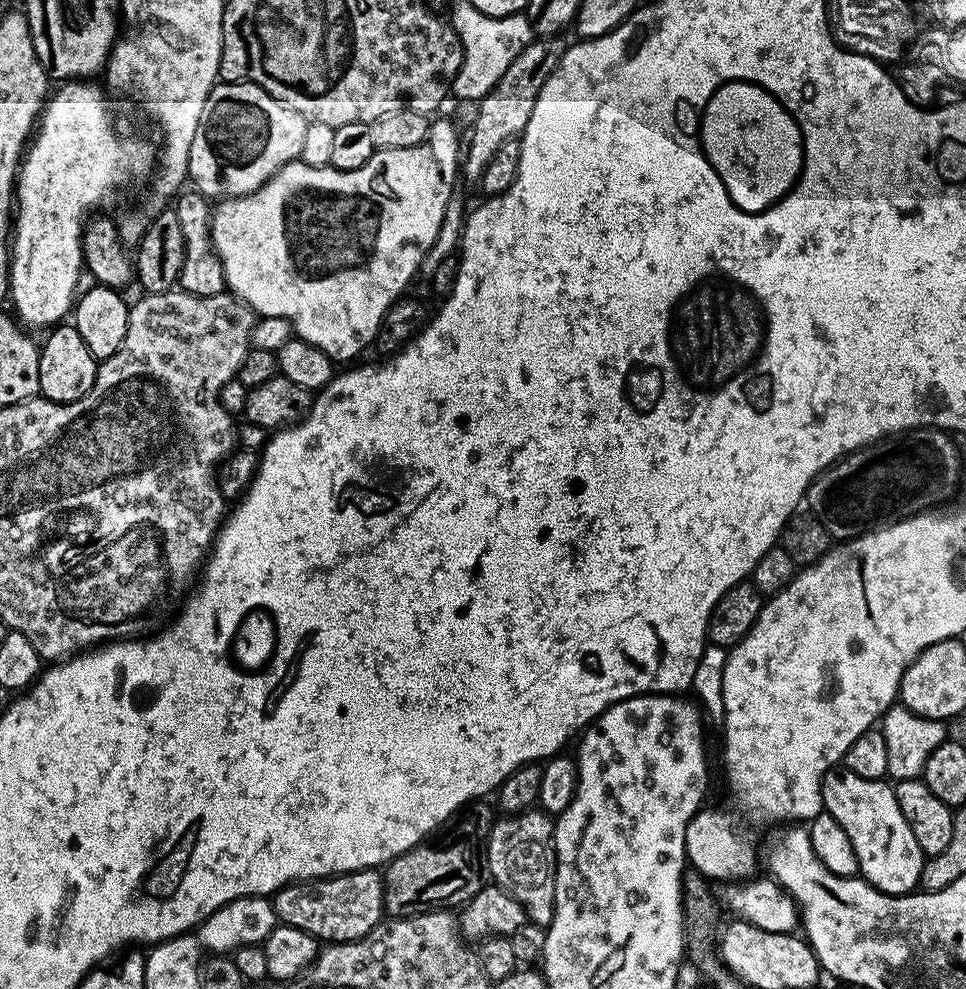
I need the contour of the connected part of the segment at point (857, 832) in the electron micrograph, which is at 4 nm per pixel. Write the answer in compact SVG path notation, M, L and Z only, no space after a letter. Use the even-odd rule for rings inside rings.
M843 766L831 768L820 785L824 799L823 811L829 812L846 830L858 854L860 876L887 896L907 896L920 883L925 854L918 846L910 826L898 806L895 787L887 779L858 778Z

